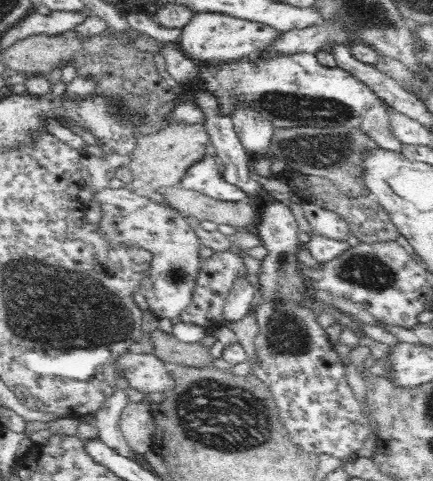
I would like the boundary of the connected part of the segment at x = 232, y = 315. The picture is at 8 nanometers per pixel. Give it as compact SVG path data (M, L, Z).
M249 276L236 280L235 286L231 289L229 296L225 299L225 305L223 305L223 324L241 321L250 311L250 304L258 289L256 277Z

